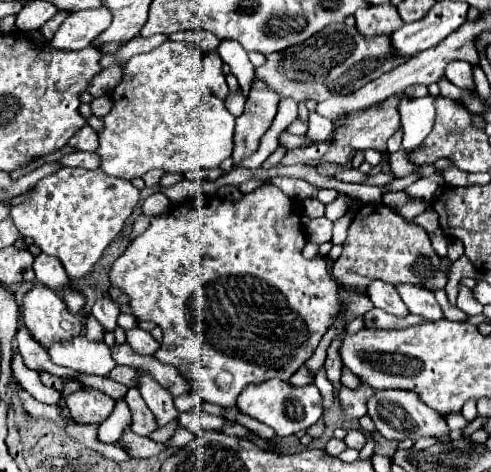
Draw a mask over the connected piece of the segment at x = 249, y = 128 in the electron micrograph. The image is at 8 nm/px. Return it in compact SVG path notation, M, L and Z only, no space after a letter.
M256 82L246 100L246 110L240 118L236 118L234 128L234 164L242 162L250 154L256 152L262 134L270 128L278 110L278 94L268 90L266 84Z

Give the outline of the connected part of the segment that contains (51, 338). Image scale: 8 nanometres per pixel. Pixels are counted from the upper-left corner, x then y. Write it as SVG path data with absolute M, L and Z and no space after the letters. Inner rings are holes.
M36 286L24 296L22 316L32 338L44 348L58 340L72 340L82 330L82 314L72 314L60 296L46 286Z

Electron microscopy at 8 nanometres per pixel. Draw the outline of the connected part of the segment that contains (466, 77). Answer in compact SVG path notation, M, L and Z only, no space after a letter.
M456 60L456 62L450 62L448 68L446 68L446 78L456 84L458 88L464 88L464 90L474 90L474 74L472 74L472 66L466 64L464 60Z

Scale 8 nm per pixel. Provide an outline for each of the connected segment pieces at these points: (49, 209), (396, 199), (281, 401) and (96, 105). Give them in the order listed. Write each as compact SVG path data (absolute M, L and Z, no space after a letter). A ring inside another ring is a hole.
M62 168L42 178L30 198L12 208L12 220L24 236L34 238L42 252L62 260L70 278L86 276L104 248L118 236L138 204L138 188L130 180L106 176L102 170Z
M386 192L384 196L382 196L382 202L386 204L386 206L390 206L392 210L398 210L398 208L402 208L406 202L408 202L408 194L404 194L404 192Z
M268 380L268 382L252 384L252 386L244 388L244 392L238 398L238 408L244 414L268 424L276 432L276 440L310 428L322 416L320 392L314 384L294 388L294 386L290 386L288 382L282 382L282 380Z
M108 96L94 98L90 106L92 106L92 112L94 112L94 116L102 118L102 116L106 116L106 112L110 112L110 108L112 108L112 100L110 100Z

